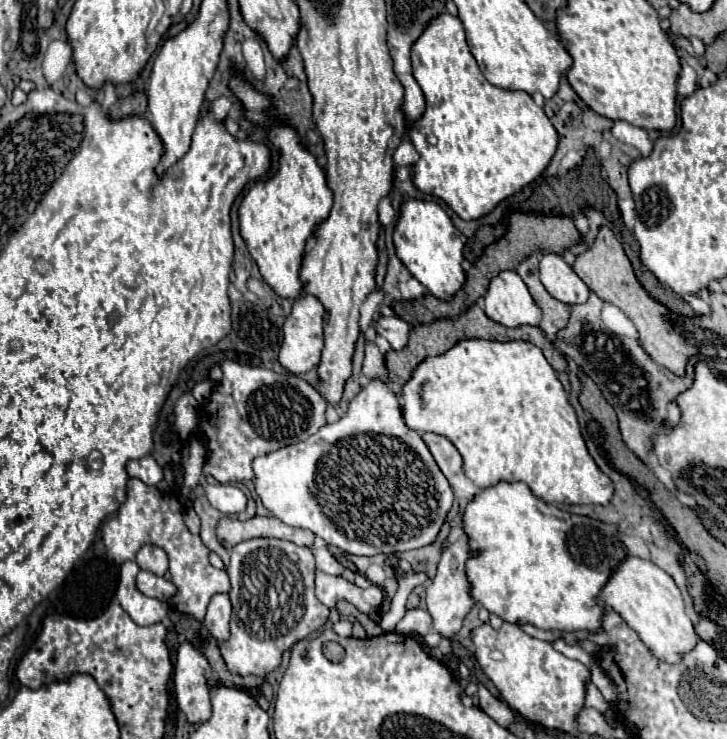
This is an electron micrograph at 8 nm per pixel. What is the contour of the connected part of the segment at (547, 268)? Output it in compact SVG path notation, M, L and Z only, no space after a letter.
M544 254L540 260L540 280L564 304L582 304L588 300L590 288L558 254Z

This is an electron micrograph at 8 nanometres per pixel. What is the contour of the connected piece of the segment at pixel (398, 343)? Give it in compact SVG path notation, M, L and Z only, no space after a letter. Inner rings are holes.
M382 316L376 322L376 330L382 338L386 338L390 342L392 350L402 350L408 344L408 334L410 334L412 328L410 328L408 322L404 322L398 316L392 316L392 318Z

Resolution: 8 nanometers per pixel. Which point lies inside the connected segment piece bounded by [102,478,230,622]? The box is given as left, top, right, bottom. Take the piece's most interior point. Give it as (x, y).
(147, 517)

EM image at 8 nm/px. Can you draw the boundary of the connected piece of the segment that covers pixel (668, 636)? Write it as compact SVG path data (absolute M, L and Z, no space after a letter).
M628 556L616 568L616 574L612 574L608 586L604 586L600 596L606 606L614 608L624 618L624 622L640 636L640 640L658 660L664 660L668 664L680 664L684 654L694 650L696 642L700 640L694 632L692 620L686 614L678 586L664 570L660 570L650 560Z

